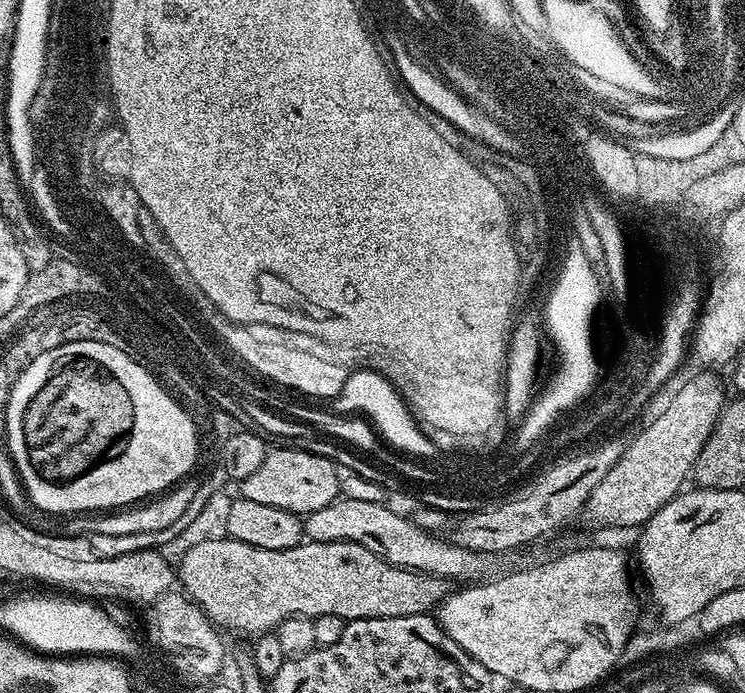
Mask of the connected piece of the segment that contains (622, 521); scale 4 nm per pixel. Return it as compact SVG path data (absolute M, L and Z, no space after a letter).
M716 374L700 375L704 376L690 377L673 394L672 401L632 441L624 444L624 452L618 458L618 462L614 462L614 466L610 466L610 474L606 474L606 478L602 478L602 482L598 482L598 486L594 486L590 498L584 503L583 519L588 519L596 526L633 528L634 530L643 527L649 518L658 514L658 510L662 506L666 506L666 502L670 502L682 491L685 487L684 479L687 476L689 479L690 473L695 469L698 454L716 425L720 409L726 403L726 395L724 396L723 390L720 389L719 378L712 376Z

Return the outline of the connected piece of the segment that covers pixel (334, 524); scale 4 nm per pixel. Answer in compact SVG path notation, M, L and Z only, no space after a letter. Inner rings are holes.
M337 498L330 506L322 506L322 510L314 510L303 517L304 534L308 540L318 542L354 542L358 546L366 546L378 558L390 562L399 568L408 568L411 572L424 572L428 576L440 576L444 580L459 582L478 582L485 579L492 568L491 553L463 548L451 539L439 540L431 536L424 528L419 528L408 516L394 514L386 504L375 500L362 502Z

